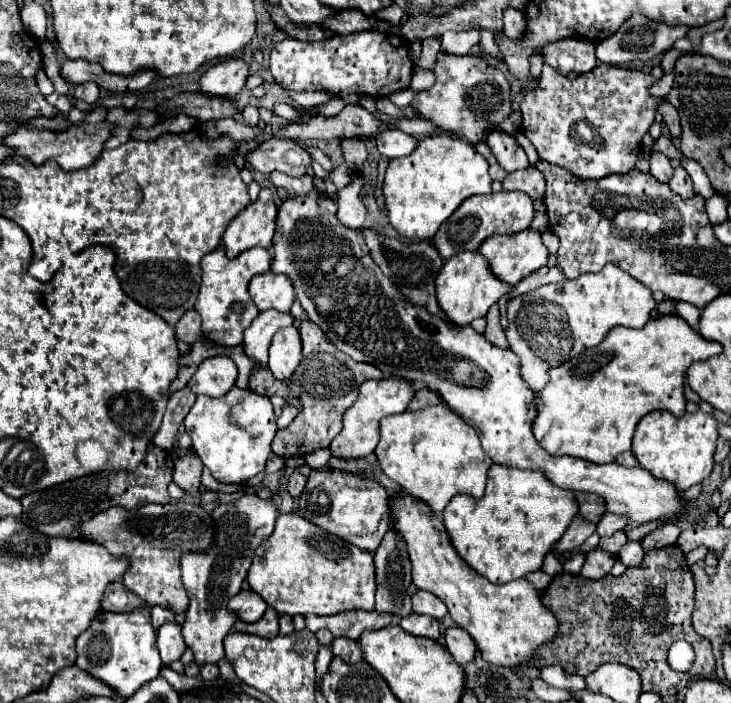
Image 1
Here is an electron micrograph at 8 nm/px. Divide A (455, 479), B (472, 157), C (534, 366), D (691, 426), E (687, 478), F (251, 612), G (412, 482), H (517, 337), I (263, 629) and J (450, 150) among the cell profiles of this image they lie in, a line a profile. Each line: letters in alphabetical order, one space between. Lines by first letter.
A G
B J
C H
D E
F
I

